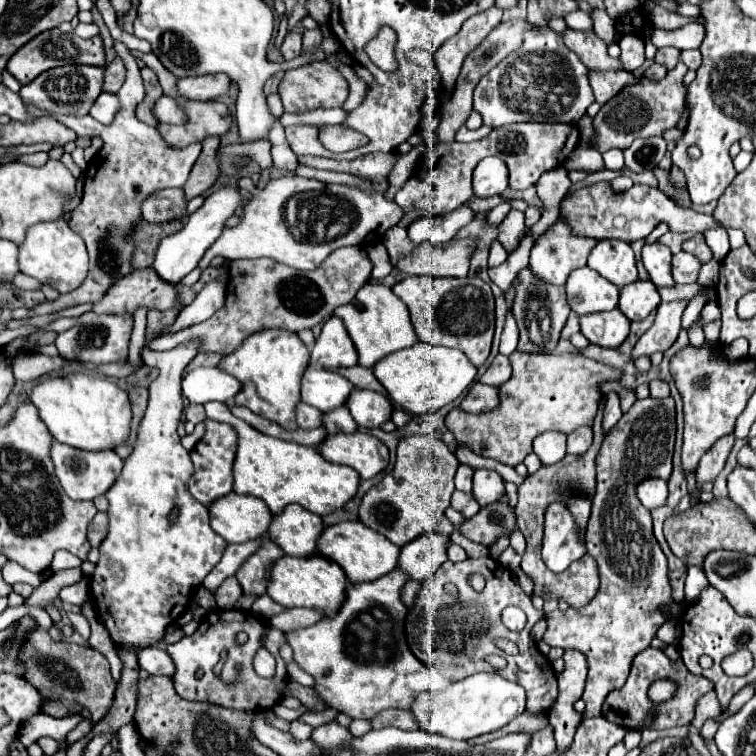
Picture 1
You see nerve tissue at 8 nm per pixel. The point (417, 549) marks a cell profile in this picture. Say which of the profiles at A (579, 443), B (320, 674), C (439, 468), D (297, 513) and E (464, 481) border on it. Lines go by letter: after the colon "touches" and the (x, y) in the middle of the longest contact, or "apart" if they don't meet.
A: apart
B: touches (403, 572)
C: touches (425, 534)
D: apart
E: apart

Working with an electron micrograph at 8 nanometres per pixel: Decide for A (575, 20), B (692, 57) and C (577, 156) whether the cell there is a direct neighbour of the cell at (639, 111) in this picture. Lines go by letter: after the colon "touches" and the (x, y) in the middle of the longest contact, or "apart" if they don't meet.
A: apart
B: touches (684, 64)
C: touches (594, 148)

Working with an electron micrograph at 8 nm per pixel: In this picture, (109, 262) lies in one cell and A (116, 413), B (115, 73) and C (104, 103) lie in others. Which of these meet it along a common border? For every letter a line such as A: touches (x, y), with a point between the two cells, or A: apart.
A: apart
B: touches (125, 72)
C: touches (118, 109)

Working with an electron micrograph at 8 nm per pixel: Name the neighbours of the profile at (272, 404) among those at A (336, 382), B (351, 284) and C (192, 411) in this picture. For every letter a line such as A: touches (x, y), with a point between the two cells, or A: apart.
A: touches (300, 381)
B: touches (257, 332)
C: apart

